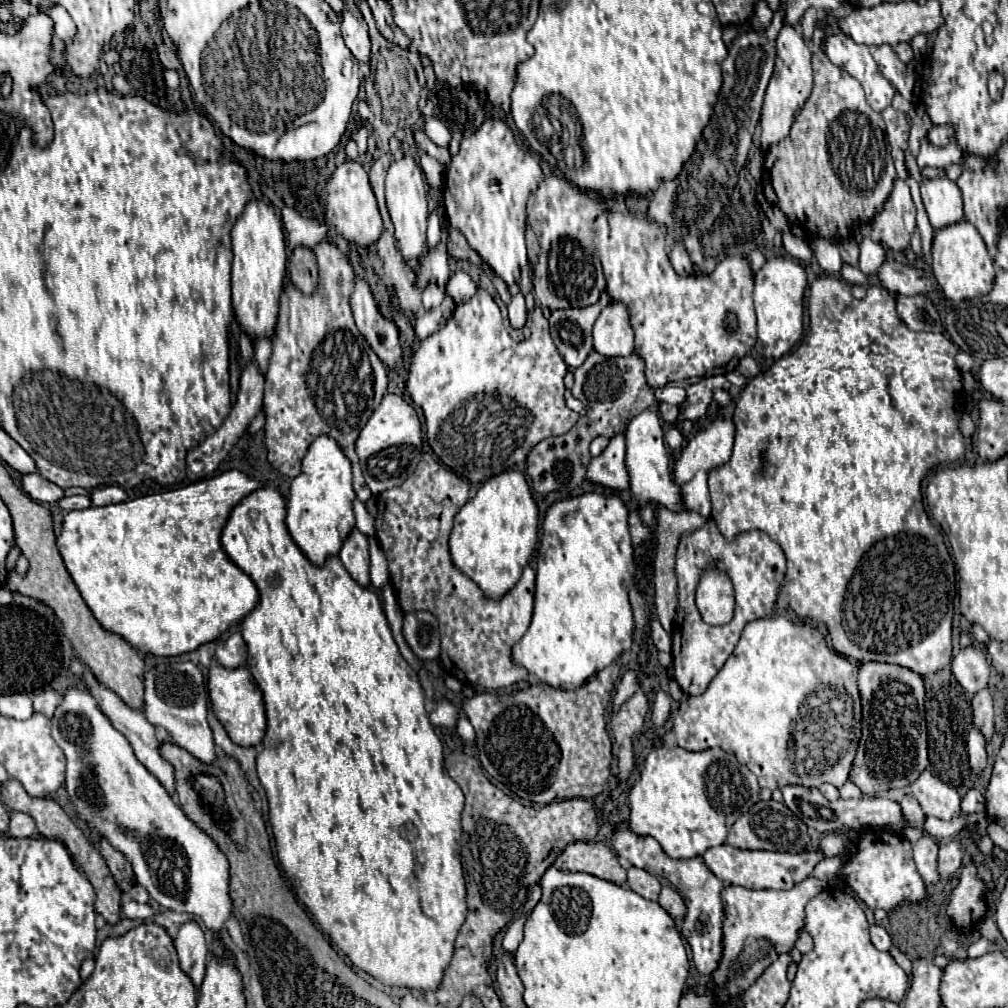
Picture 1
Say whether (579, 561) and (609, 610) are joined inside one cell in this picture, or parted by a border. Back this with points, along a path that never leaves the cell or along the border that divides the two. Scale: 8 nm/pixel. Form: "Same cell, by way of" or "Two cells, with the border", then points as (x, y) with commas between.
Same cell, by way of (585, 589)

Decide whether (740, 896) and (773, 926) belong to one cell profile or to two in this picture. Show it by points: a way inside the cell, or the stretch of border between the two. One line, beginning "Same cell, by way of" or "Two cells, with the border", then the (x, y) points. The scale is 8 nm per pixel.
Same cell, by way of (749, 924)

